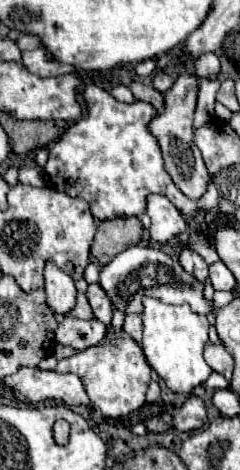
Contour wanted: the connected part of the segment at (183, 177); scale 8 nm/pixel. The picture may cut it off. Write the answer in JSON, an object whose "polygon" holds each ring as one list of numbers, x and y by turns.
{"polygon":[[182,74,174,82,174,86,164,94,166,108,150,122,150,132,158,138,166,170,172,176,174,184,188,196,188,198,200,198,206,192,208,186,208,170,202,162,200,150,192,142,192,118,198,98,198,78,194,74]]}

